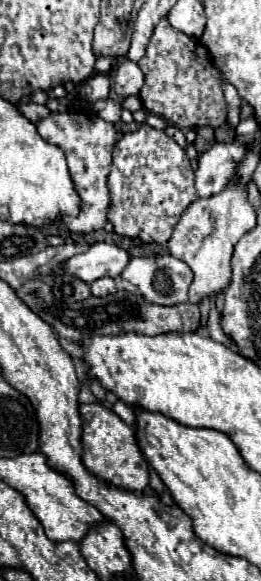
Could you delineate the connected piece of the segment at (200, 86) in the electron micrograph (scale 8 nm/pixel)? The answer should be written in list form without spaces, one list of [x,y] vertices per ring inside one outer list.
[[[161,18],[155,26],[147,50],[137,64],[145,74],[145,84],[139,92],[139,98],[147,112],[157,114],[179,128],[217,128],[227,120],[219,72],[213,66],[207,48],[199,40],[173,30],[165,18]]]

